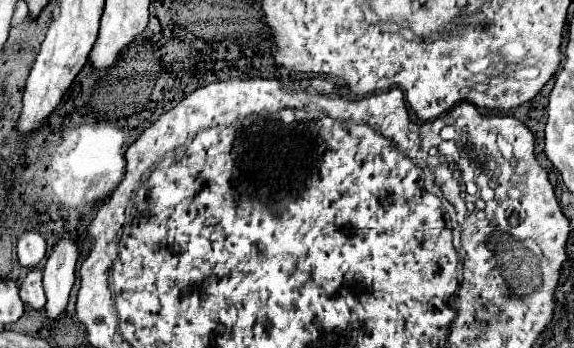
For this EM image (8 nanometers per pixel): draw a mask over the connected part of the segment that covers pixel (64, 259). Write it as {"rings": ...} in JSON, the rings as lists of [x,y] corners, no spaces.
{"rings":[[[63,235],[63,239],[55,245],[53,253],[47,259],[45,265],[45,317],[47,319],[59,319],[59,315],[65,311],[69,303],[69,293],[75,285],[75,265],[79,257],[77,239],[71,239],[69,235]]]}

